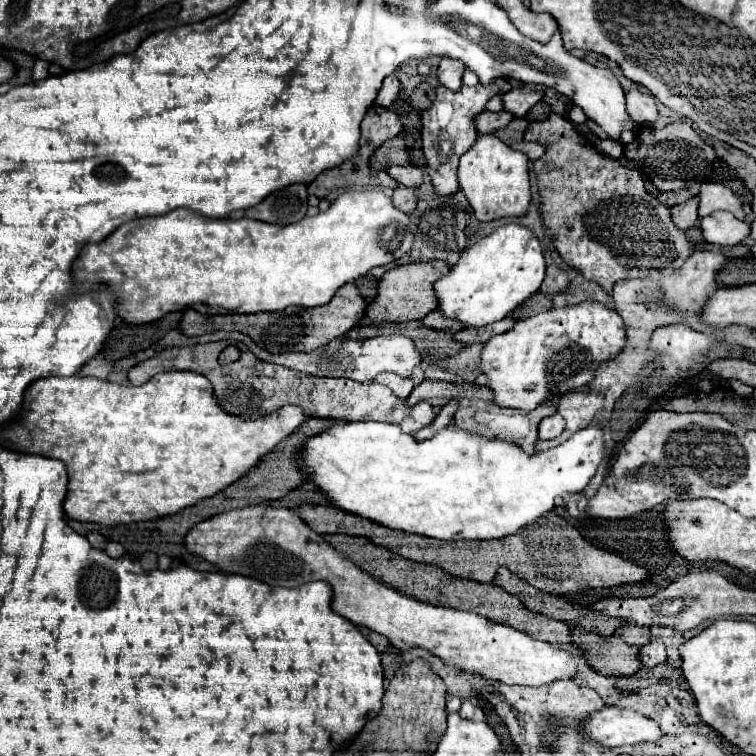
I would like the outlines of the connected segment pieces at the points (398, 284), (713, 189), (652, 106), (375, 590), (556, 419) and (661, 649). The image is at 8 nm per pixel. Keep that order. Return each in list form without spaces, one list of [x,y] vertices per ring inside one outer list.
[[[410,263],[388,269],[378,281],[378,295],[366,309],[366,319],[362,325],[380,325],[386,321],[404,323],[412,319],[422,319],[438,307],[438,301],[432,291],[432,283],[448,273],[446,263]]]
[[[702,183],[700,191],[698,191],[698,215],[700,219],[714,213],[714,211],[730,211],[734,217],[744,219],[744,211],[742,211],[742,203],[738,201],[738,197],[724,187],[722,183]]]
[[[630,91],[626,93],[626,107],[628,107],[628,113],[630,117],[640,123],[640,125],[646,125],[646,127],[654,127],[656,121],[658,121],[658,109],[656,109],[656,103],[654,103],[654,97],[646,95],[646,93],[640,93],[640,91]]]
[[[266,503],[232,509],[194,525],[184,541],[190,553],[216,565],[220,573],[244,575],[280,587],[298,587],[308,581],[330,583],[334,595],[332,611],[358,627],[386,635],[398,651],[420,647],[436,655],[448,667],[506,685],[544,685],[556,679],[570,679],[576,673],[572,655],[550,643],[532,639],[518,629],[494,623],[472,611],[434,607],[416,599],[406,599],[398,591],[356,569],[356,565],[344,557],[338,557],[338,553],[334,553],[330,545],[324,545],[322,537],[310,531],[290,509],[274,509]]]
[[[556,413],[538,425],[538,439],[556,439],[564,431],[564,421]]]
[[[652,639],[650,643],[646,643],[640,649],[638,655],[640,655],[640,661],[644,667],[656,667],[658,663],[666,661],[666,647],[660,639]]]

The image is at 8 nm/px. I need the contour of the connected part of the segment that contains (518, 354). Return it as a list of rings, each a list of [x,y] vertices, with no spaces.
[[[584,301],[578,305],[566,305],[562,309],[550,309],[544,313],[538,313],[530,319],[518,321],[510,331],[502,335],[490,337],[486,341],[478,369],[486,375],[486,387],[494,391],[492,403],[498,407],[508,407],[508,409],[520,409],[520,411],[534,411],[542,403],[550,401],[550,395],[566,395],[570,391],[578,391],[586,387],[594,375],[600,363],[614,359],[618,353],[622,353],[626,345],[626,327],[622,317],[604,307],[602,303],[596,301]]]

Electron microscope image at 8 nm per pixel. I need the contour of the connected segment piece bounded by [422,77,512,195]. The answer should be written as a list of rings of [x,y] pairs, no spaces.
[[[498,77],[490,85],[480,83],[476,87],[464,85],[460,91],[450,91],[446,87],[436,89],[436,99],[432,107],[422,113],[422,151],[428,165],[428,175],[432,177],[432,185],[438,195],[452,195],[458,191],[458,179],[456,179],[458,159],[474,145],[478,137],[472,119],[484,111],[484,105],[490,97],[506,93],[510,89],[512,85],[508,83],[508,79],[502,77]]]

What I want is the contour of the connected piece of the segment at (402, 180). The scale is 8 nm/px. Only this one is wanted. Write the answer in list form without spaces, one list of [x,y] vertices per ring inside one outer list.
[[[408,165],[408,167],[390,167],[388,175],[392,179],[396,179],[404,187],[420,187],[422,185],[422,177],[424,177],[422,169],[420,167],[412,167],[412,165]]]

